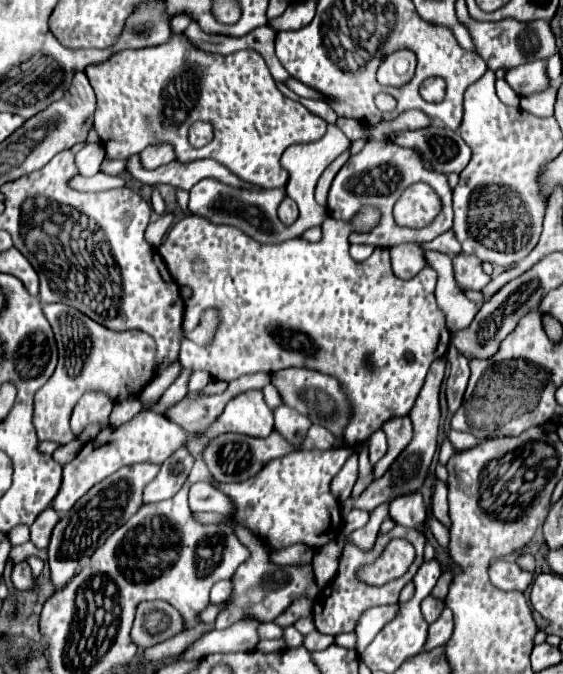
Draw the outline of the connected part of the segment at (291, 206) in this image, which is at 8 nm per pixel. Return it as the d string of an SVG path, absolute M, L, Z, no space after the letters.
M286 196L286 198L280 202L280 206L278 206L278 218L280 218L284 224L292 224L292 222L296 220L296 216L298 216L296 204L294 204L292 198Z

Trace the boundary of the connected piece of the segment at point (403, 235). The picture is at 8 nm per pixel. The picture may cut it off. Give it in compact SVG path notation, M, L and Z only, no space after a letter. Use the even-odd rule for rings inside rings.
M368 140L366 146L362 148L362 152L358 152L356 156L352 156L336 174L330 192L328 192L328 212L332 218L336 220L344 220L350 222L362 206L378 206L380 212L380 220L378 226L374 226L370 232L366 234L350 234L350 242L360 242L360 244L372 244L372 246L380 246L380 248L392 248L396 244L402 242L430 242L436 236L448 232L452 228L452 190L448 186L446 176L434 170L424 168L420 156L410 150L410 148L402 148L390 140ZM414 182L426 182L430 184L438 196L442 198L442 212L438 214L438 218L420 230L412 230L412 228L402 228L394 222L392 218L392 206L398 200L398 194L408 188L408 184Z

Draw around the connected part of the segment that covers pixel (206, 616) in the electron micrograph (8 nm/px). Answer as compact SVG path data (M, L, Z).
M220 602L220 604L210 604L210 606L208 606L208 608L200 614L200 620L202 620L202 622L212 624L212 622L216 620L216 616L218 616L220 608L226 608L226 602Z

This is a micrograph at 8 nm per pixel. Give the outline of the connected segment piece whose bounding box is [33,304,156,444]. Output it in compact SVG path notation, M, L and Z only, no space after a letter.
M46 304L44 316L50 322L56 344L58 344L58 366L52 374L52 378L36 392L34 396L33 424L37 438L41 441L52 441L58 444L66 444L76 437L70 432L70 414L74 404L86 394L86 392L102 392L112 400L128 400L140 396L142 388L150 384L150 380L156 376L156 344L154 338L140 332L140 330L126 330L126 332L114 332L94 320L90 320L86 314L66 306L66 304Z

